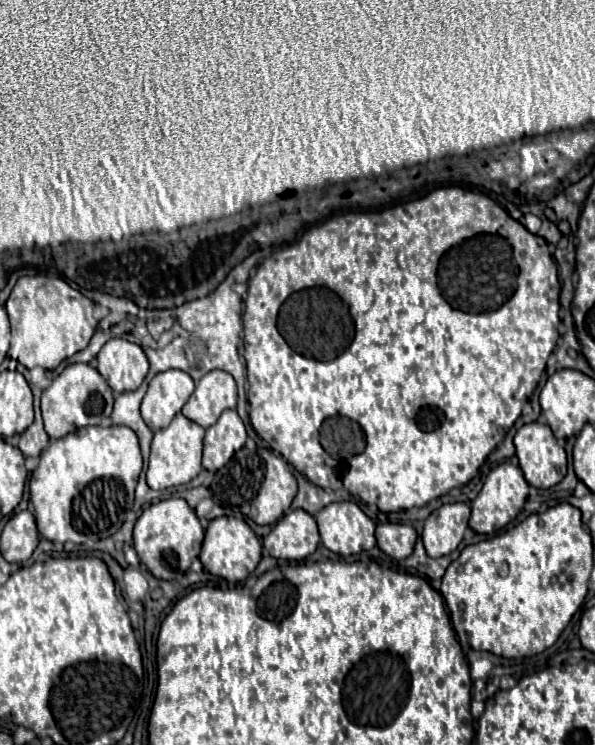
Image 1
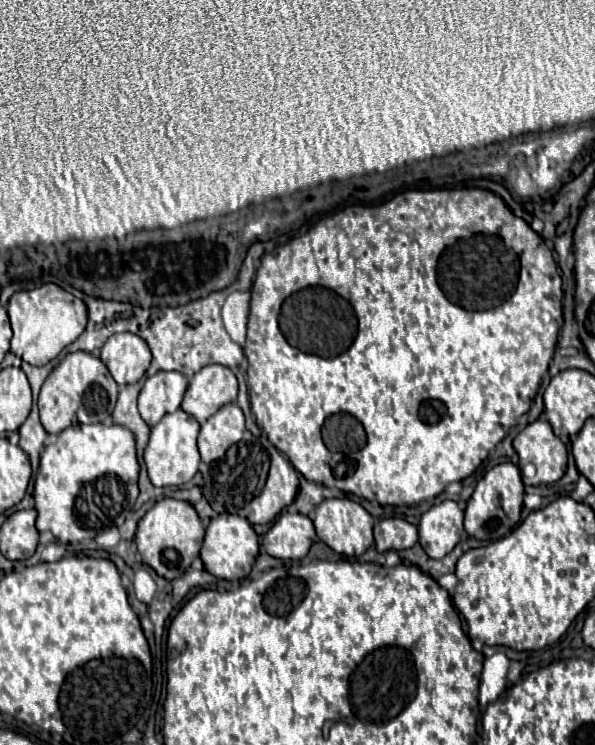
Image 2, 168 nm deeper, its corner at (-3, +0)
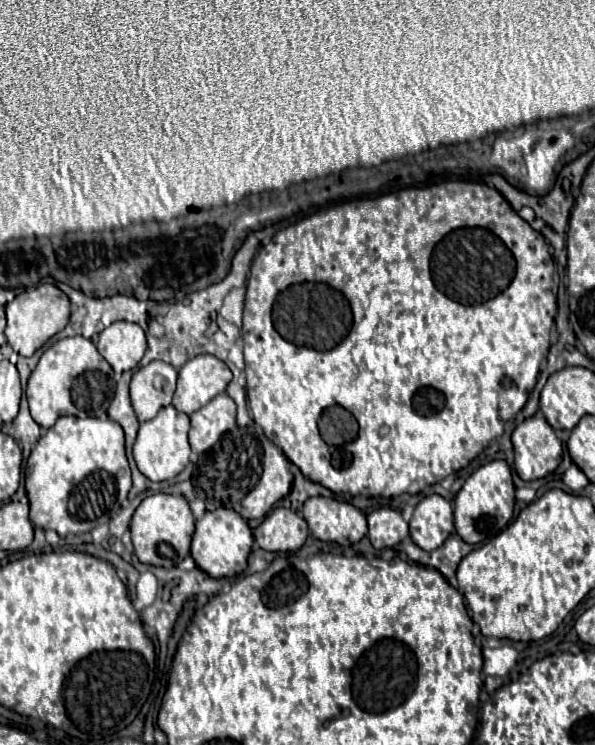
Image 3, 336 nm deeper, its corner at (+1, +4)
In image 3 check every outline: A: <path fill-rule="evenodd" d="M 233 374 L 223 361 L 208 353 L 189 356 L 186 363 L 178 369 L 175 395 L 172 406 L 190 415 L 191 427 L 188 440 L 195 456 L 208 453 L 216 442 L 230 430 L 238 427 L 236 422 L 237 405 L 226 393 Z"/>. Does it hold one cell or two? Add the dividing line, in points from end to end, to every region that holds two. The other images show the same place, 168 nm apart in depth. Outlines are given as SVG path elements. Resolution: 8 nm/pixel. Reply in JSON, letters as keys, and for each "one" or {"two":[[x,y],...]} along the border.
{"A":{"two":[[225,393],[222,392],[215,395],[205,405],[189,414]]}}

